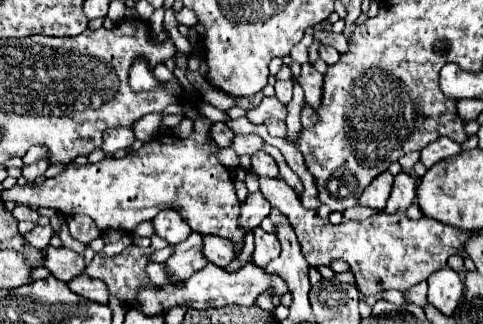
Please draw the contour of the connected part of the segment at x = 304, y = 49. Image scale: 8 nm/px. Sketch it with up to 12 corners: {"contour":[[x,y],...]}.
{"contour":[[312,36],[294,46],[290,52],[296,62],[308,62],[308,46]]}

